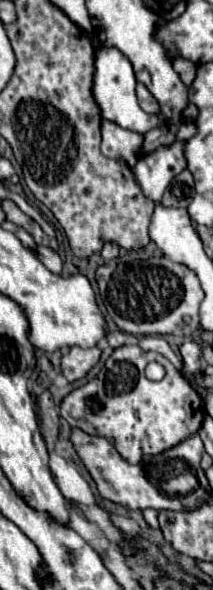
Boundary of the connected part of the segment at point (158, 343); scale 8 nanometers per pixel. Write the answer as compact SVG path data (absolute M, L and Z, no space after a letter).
M153 335L144 336L140 342L141 348L144 351L155 351L166 357L178 371L182 371L182 360L165 341L163 336Z

